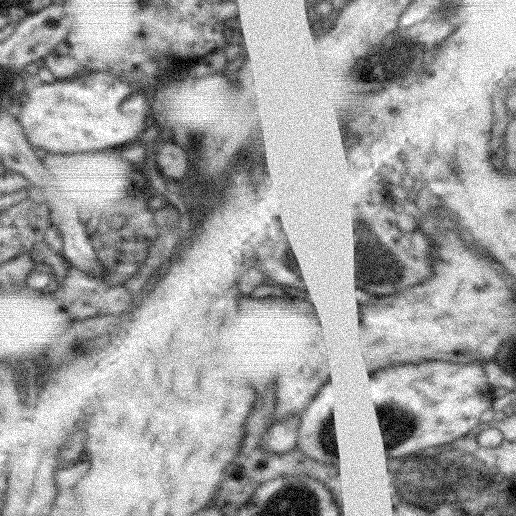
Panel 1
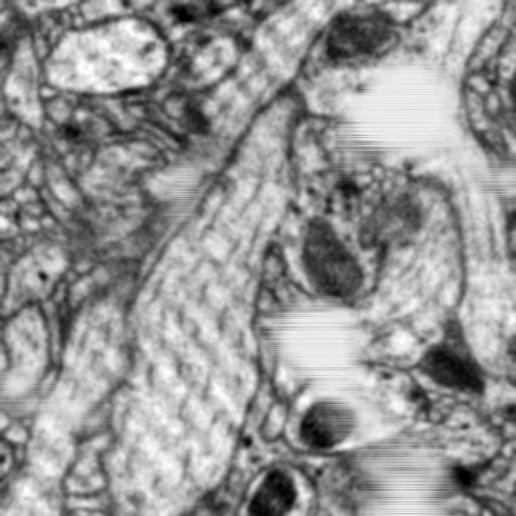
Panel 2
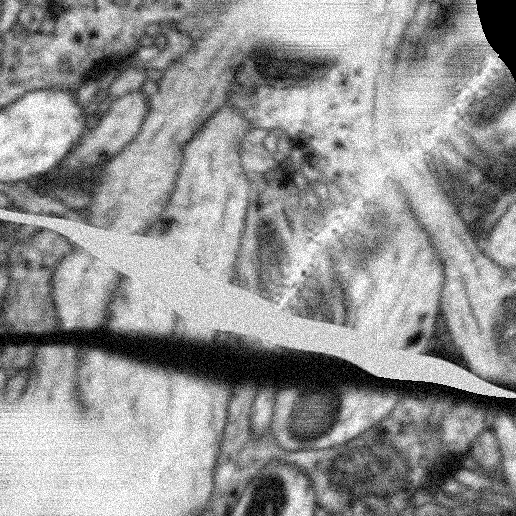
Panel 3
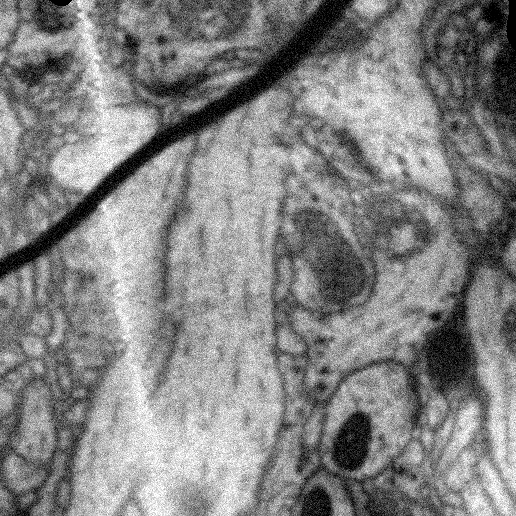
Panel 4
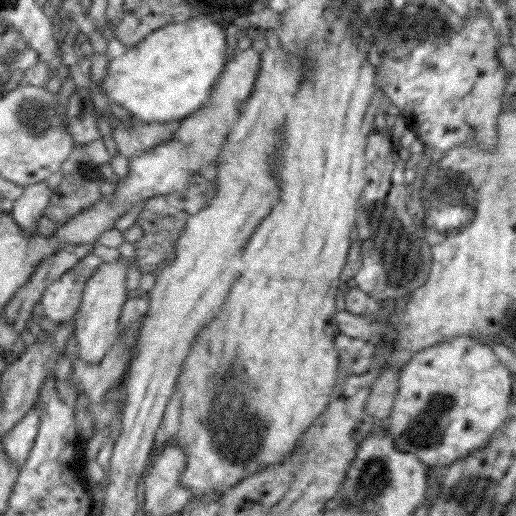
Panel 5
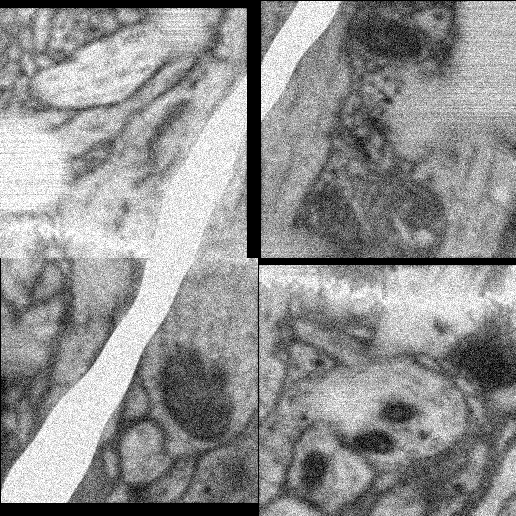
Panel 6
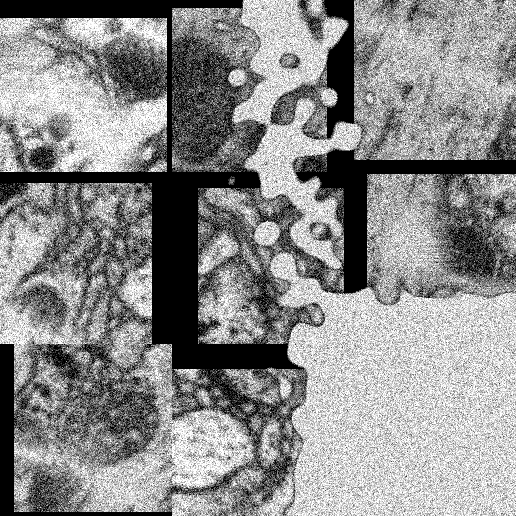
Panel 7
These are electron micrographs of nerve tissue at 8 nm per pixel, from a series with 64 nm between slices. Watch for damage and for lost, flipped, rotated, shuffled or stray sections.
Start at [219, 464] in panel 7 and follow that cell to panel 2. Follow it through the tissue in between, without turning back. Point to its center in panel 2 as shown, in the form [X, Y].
[121, 56]

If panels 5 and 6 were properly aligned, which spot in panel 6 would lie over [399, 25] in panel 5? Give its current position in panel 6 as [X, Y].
[375, 37]

